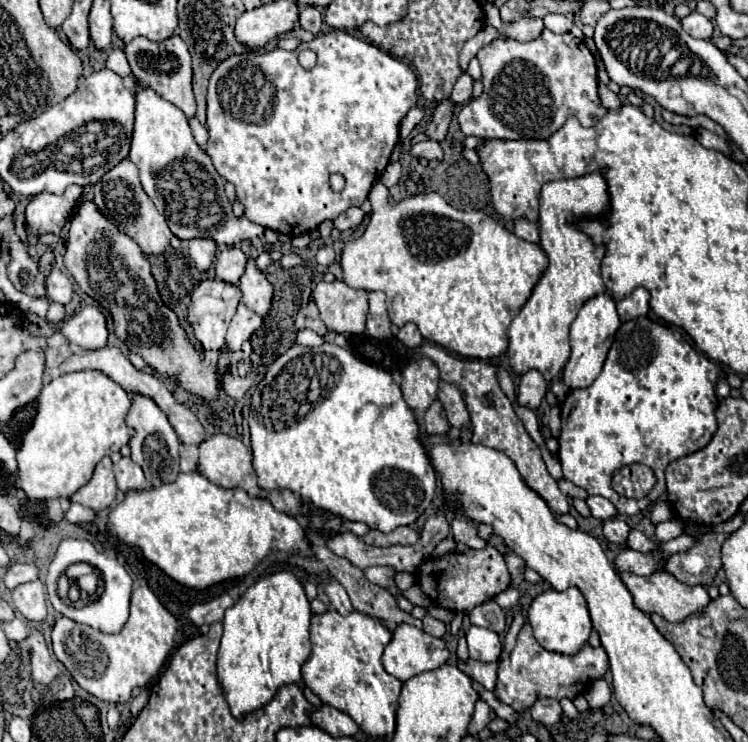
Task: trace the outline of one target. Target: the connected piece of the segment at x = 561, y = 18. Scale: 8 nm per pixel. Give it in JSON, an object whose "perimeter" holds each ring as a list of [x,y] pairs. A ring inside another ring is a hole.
{"perimeter":[[[550,13],[550,15],[544,17],[544,25],[552,33],[568,33],[572,29],[574,21],[570,17],[566,17],[566,15],[554,15],[554,13]]]}

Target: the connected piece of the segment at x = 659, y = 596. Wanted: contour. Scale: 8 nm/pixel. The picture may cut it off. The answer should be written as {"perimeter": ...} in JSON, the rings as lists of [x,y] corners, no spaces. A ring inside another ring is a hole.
{"perimeter":[[[666,571],[654,573],[652,577],[638,577],[638,575],[632,575],[632,573],[620,573],[620,579],[628,587],[628,591],[632,593],[634,605],[640,611],[644,611],[648,615],[656,613],[656,615],[660,615],[660,617],[664,617],[666,621],[672,621],[672,623],[686,621],[692,613],[702,613],[706,609],[706,605],[710,603],[710,595],[702,585],[694,585],[694,587],[684,585],[684,583],[676,581]]]}

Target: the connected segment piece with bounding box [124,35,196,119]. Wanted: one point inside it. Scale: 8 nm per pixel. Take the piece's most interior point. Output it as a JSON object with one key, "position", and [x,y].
{"position":[166,66]}

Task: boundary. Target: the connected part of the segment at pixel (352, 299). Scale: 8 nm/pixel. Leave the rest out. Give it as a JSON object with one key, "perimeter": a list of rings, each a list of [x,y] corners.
{"perimeter":[[[344,281],[318,283],[312,299],[320,309],[320,317],[330,331],[360,335],[366,329],[368,293],[352,289]]]}

